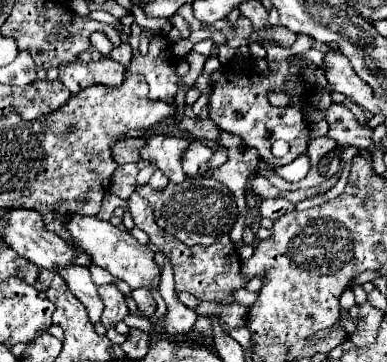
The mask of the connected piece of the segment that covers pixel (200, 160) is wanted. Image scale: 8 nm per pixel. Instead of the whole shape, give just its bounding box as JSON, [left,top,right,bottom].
[182,140,214,178]

